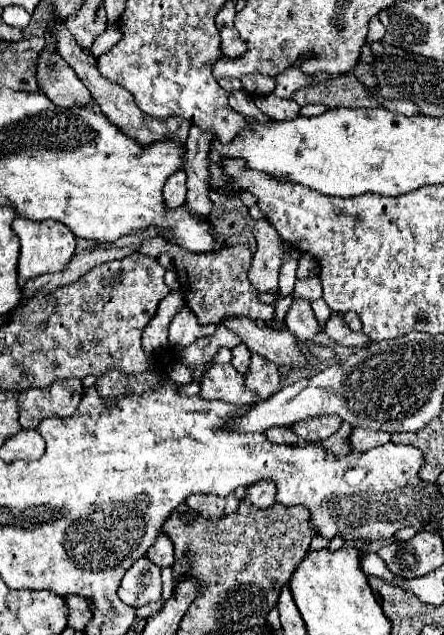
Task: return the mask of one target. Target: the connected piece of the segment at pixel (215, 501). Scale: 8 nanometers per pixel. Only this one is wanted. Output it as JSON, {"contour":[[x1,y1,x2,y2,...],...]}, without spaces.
{"contour":[[232,492,228,496,214,496,214,494,194,494,186,500,188,506,192,506,194,510,200,510,206,518,218,518,218,516,226,516,230,512,236,512,236,506,240,504,240,494]]}

